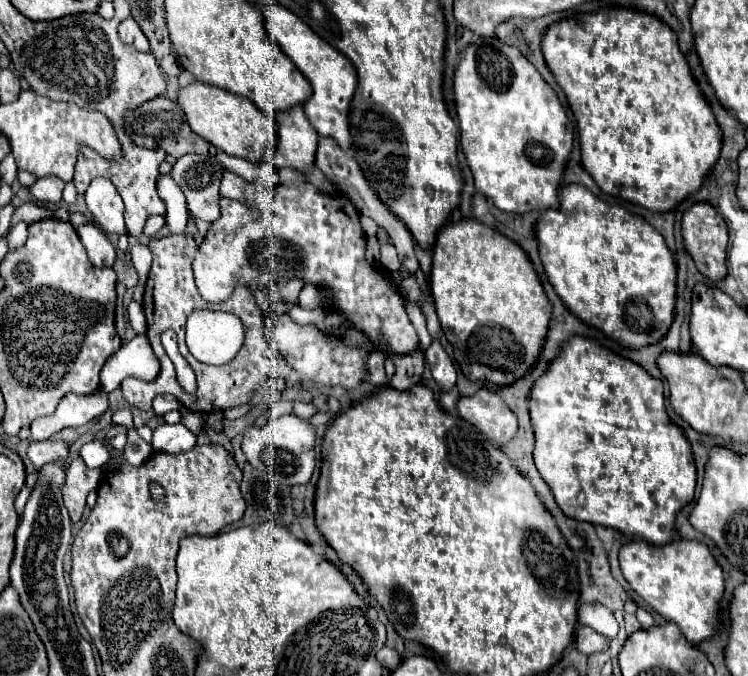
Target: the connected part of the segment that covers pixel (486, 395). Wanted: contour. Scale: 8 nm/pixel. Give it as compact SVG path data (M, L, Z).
M481 388L473 396L461 396L457 410L495 446L503 446L517 436L517 416L489 388Z

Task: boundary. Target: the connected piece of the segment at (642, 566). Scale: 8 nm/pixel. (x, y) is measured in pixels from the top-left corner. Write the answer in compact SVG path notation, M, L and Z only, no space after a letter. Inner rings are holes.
M677 538L655 546L645 540L633 540L621 546L619 566L629 586L657 614L677 624L691 644L707 640L717 630L717 602L723 596L723 572L703 542Z

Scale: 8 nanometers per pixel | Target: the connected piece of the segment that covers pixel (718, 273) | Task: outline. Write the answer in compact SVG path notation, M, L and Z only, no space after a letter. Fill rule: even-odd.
M695 202L681 220L681 234L683 234L683 242L685 242L685 250L689 252L689 256L693 258L697 270L711 278L711 280L721 280L727 274L727 266L725 266L725 258L727 258L727 242L729 242L729 234L727 234L727 226L723 222L723 218L717 214L717 210L709 204L709 202Z

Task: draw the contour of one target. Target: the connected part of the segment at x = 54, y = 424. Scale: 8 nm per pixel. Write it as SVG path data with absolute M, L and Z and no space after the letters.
M103 390L93 394L65 394L51 416L33 420L33 440L49 440L55 432L69 426L83 426L89 420L105 414L109 396Z

